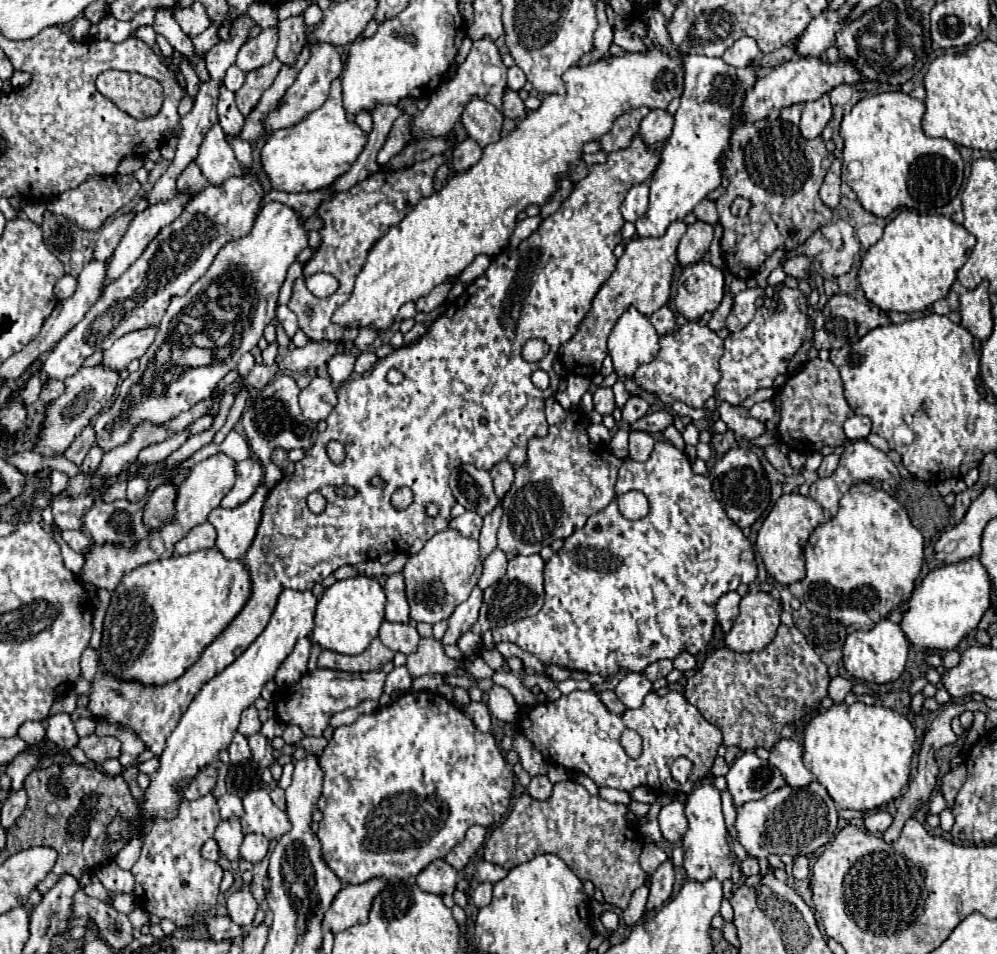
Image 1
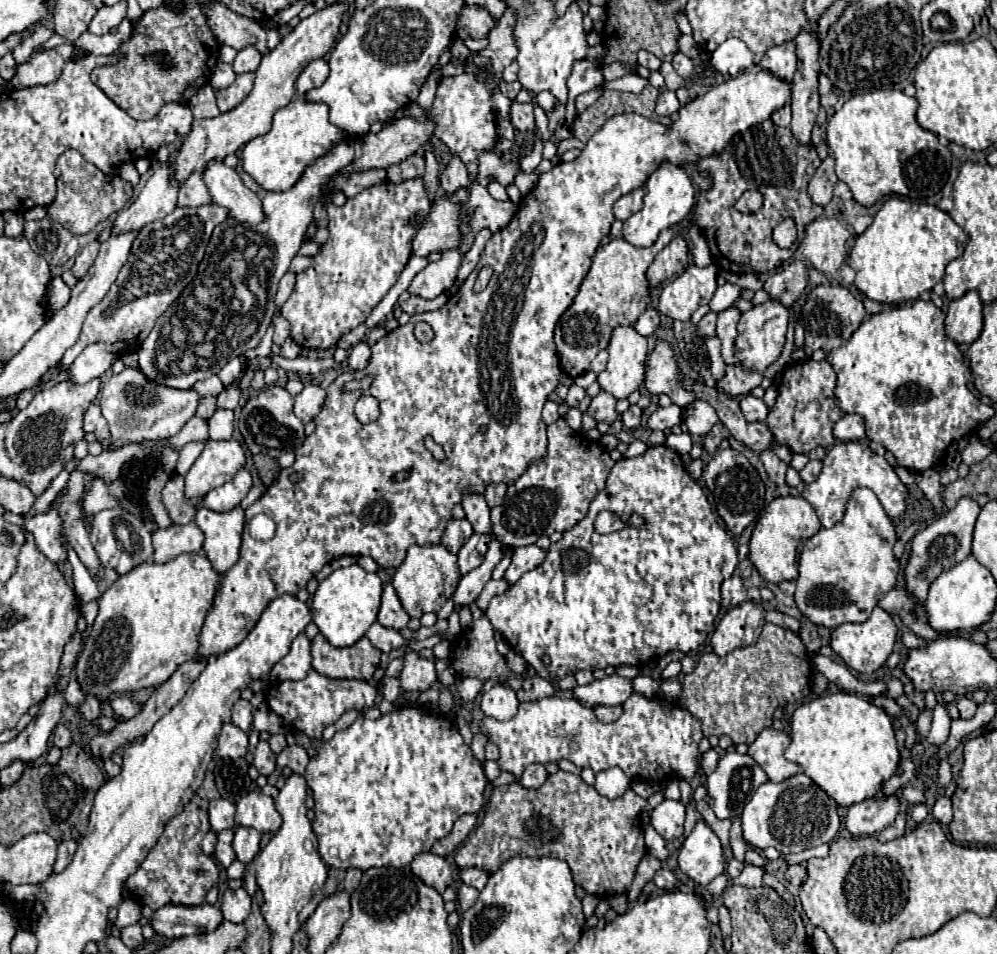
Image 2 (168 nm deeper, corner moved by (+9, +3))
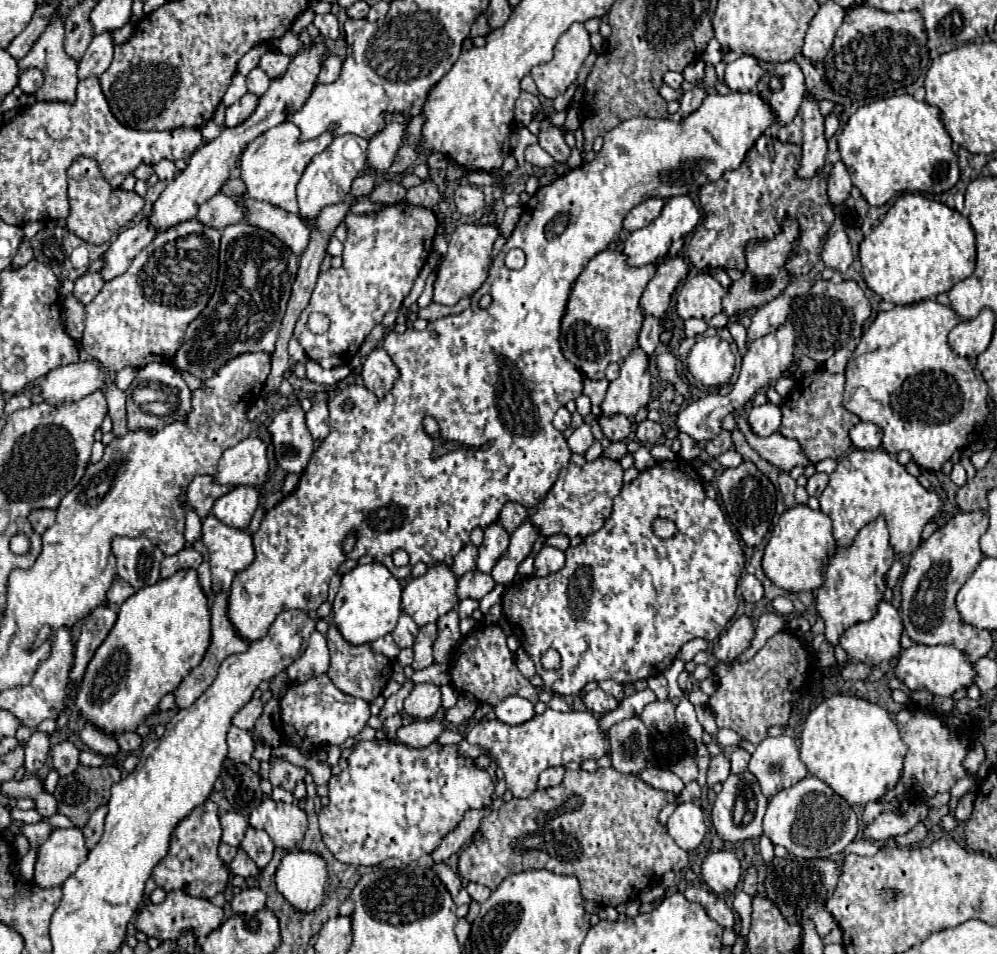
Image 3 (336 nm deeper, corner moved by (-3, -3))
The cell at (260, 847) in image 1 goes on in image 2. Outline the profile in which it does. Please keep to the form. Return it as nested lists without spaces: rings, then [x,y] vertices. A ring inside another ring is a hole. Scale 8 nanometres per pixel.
[[[238,826],[234,830],[234,852],[236,852],[236,858],[242,864],[248,864],[258,854],[258,850],[260,850],[260,832],[254,830],[254,828]]]

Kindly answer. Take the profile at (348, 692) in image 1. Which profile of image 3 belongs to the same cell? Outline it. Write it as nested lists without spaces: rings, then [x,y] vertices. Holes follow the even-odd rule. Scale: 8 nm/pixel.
[[[328,674],[314,676],[304,684],[294,684],[280,700],[280,730],[286,742],[294,748],[300,748],[300,752],[314,750],[320,744],[340,746],[344,740],[358,736],[366,726],[368,718],[370,718],[368,702],[340,692],[332,684]]]

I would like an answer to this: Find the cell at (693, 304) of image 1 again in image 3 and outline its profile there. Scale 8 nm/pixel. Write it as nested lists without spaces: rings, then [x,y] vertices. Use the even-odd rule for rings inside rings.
[[[700,272],[684,282],[678,294],[676,312],[684,320],[702,318],[708,322],[712,316],[722,312],[724,294],[726,290],[716,278],[712,278],[708,272]]]

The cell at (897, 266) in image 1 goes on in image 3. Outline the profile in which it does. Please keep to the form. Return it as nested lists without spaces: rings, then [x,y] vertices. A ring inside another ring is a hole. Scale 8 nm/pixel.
[[[902,194],[892,204],[884,220],[860,242],[860,260],[862,274],[870,290],[874,290],[882,300],[906,306],[926,298],[936,298],[942,292],[948,292],[956,282],[968,278],[974,272],[976,264],[976,240],[970,222],[956,210],[948,208],[942,202],[930,200],[922,194]]]

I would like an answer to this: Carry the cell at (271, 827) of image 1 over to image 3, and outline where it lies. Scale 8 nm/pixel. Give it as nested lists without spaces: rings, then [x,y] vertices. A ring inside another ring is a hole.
[[[266,798],[250,816],[250,826],[266,830],[278,848],[294,850],[308,826],[306,812],[298,804],[284,804]]]

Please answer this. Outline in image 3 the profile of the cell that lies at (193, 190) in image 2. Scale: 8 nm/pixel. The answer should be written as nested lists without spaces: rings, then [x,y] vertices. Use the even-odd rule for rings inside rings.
[[[224,194],[212,196],[198,210],[198,220],[216,230],[224,230],[230,224],[238,224],[242,218],[244,218],[242,208],[236,204],[234,198],[228,198]]]

